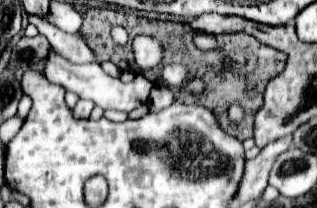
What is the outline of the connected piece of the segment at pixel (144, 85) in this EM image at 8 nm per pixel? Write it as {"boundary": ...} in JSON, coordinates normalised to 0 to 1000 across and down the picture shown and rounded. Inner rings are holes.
{"boundary":[[[155,255],[148,274],[148,313],[142,313],[142,370],[161,399],[180,399],[192,418],[205,418],[211,438],[243,447],[256,476],[287,476],[300,486],[300,505],[325,514],[325,524],[369,524],[369,534],[420,534],[426,514],[438,514],[445,495],[464,495],[470,476],[470,438],[476,438],[476,399],[451,370],[451,361],[426,361],[426,380],[413,399],[382,399],[375,380],[338,361],[319,313],[293,303],[293,313],[230,313],[218,293],[205,293],[199,274],[186,274],[180,255]]]}

